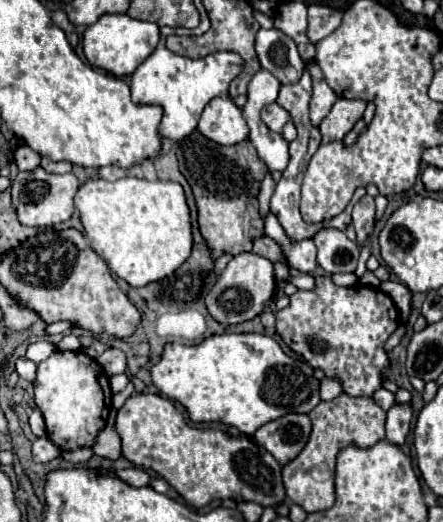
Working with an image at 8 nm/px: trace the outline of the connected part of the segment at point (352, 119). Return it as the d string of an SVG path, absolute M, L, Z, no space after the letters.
M337 99L329 115L319 125L321 143L343 139L353 129L353 125L363 117L363 111L365 111L365 101L361 99Z

